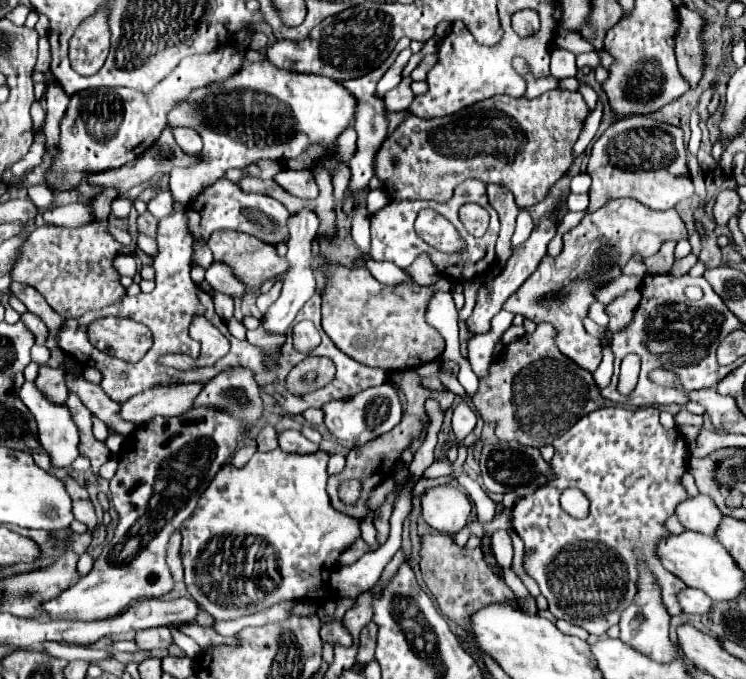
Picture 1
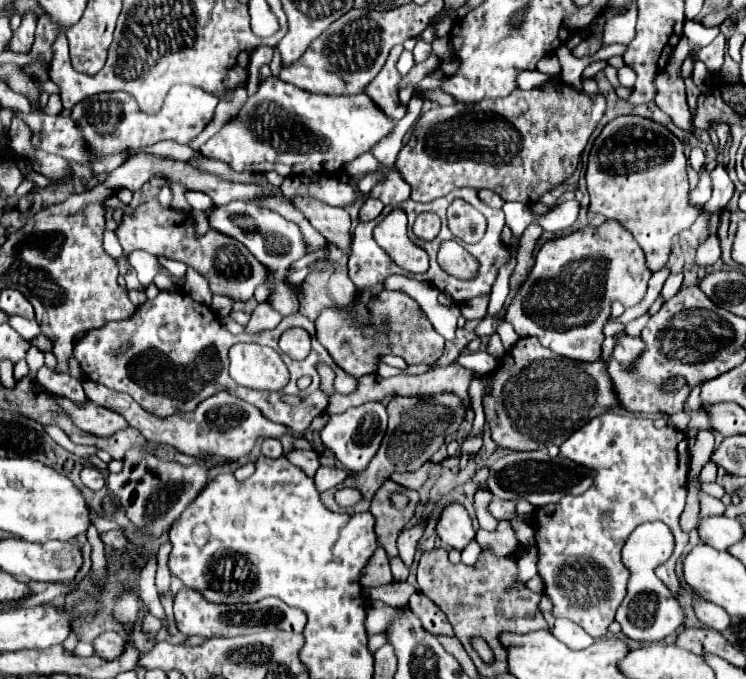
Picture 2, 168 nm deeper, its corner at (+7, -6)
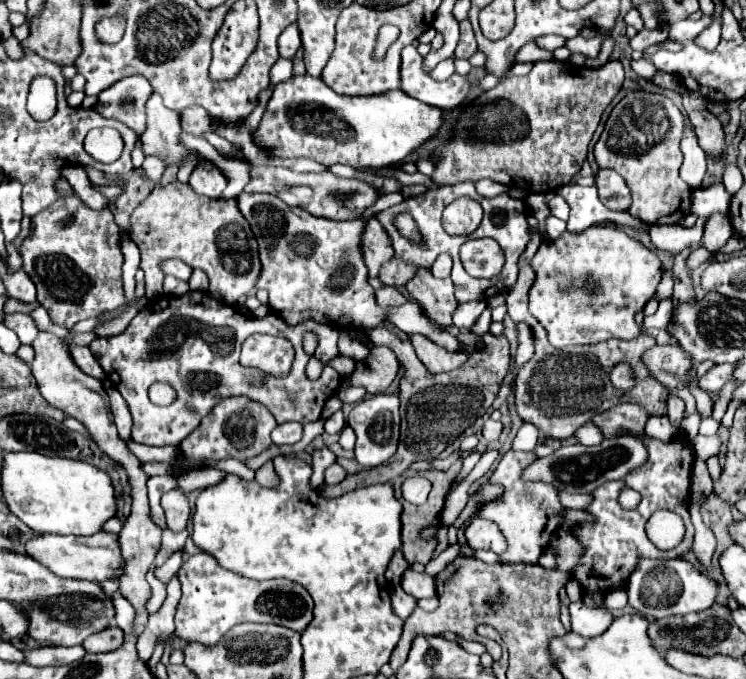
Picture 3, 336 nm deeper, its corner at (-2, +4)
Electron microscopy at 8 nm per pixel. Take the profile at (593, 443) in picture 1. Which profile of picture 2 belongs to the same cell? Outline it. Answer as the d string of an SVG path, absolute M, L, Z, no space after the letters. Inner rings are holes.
M600 414L598 418L584 424L576 430L562 446L562 458L572 458L574 462L594 468L596 478L588 492L582 496L566 496L558 504L540 506L536 512L536 546L538 546L538 572L544 580L544 594L554 602L552 614L556 618L568 618L578 622L592 638L600 638L608 632L610 622L614 620L616 608L626 596L630 570L622 564L622 546L632 530L642 522L660 520L672 528L676 538L674 554L668 562L656 568L656 576L674 592L680 594L680 580L676 578L676 562L682 556L688 534L680 528L678 518L684 510L686 502L686 486L690 472L690 452L688 452L688 436L676 428L656 428L650 418L634 418L622 414Z

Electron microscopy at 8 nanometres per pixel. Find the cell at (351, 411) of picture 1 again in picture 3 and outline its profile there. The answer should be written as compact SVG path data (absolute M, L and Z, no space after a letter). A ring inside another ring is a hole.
M375 394L367 396L361 402L353 406L353 410L347 416L347 424L353 428L357 436L355 444L355 458L361 466L373 468L383 462L387 462L397 448L399 442L399 398L395 394Z

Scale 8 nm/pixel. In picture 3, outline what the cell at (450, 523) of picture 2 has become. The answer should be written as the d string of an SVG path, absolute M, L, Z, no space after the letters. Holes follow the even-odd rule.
M473 518L467 526L465 526L465 540L471 548L483 548L483 550L491 550L495 554L501 554L505 548L505 540L503 534L499 532L497 524L491 524L485 518Z

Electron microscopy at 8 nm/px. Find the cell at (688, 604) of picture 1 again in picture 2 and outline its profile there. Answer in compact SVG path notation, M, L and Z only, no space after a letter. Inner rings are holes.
M692 594L694 598L694 612L696 616L706 624L706 626L712 626L716 630L726 630L726 626L730 626L730 616L726 610L722 610L720 606L712 604L712 602L702 602L698 600L696 594Z

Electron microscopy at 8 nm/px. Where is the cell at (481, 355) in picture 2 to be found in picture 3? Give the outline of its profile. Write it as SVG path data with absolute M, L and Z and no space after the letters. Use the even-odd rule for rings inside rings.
M243 192L237 196L237 206L239 206L239 212L243 214L243 218L253 228L253 234L259 242L259 256L261 256L263 272L259 276L257 288L265 288L269 292L269 306L287 324L299 324L307 318L313 318L313 320L327 322L327 324L341 324L341 326L353 326L359 330L367 330L367 328L377 326L383 318L389 318L403 332L425 334L435 344L441 344L443 348L453 350L453 352L461 352L459 348L463 344L459 344L459 338L451 332L435 328L435 324L431 324L423 316L419 304L405 302L403 306L389 308L389 310L379 308L375 304L375 290L367 284L367 268L359 256L359 238L361 238L359 232L363 232L363 224L365 224L363 220L335 222L329 218L317 218L303 208L287 206L281 198L271 196L271 194L245 194Z

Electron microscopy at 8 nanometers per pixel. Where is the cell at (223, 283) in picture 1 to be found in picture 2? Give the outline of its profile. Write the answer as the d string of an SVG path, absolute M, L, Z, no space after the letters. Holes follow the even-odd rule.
M214 296L212 298L212 310L214 310L216 316L226 318L230 314L230 310L232 310L232 300L226 298L226 296Z

